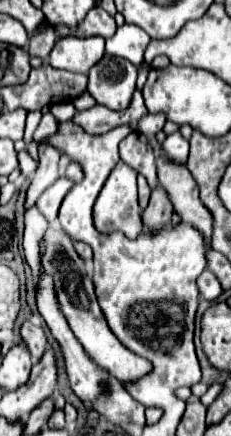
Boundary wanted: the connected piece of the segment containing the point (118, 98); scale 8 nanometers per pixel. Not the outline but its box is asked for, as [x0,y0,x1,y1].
[88,54,136,110]

